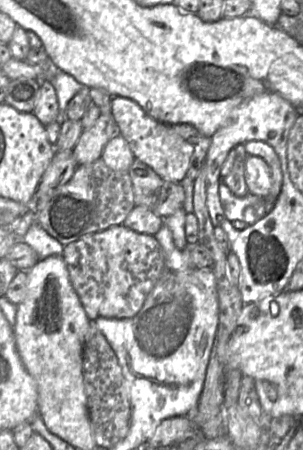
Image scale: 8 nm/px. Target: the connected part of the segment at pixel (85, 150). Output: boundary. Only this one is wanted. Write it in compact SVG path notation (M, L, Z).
M100 114L92 127L83 130L72 149L78 165L100 159L105 145L115 134L117 134L117 126L112 114Z

